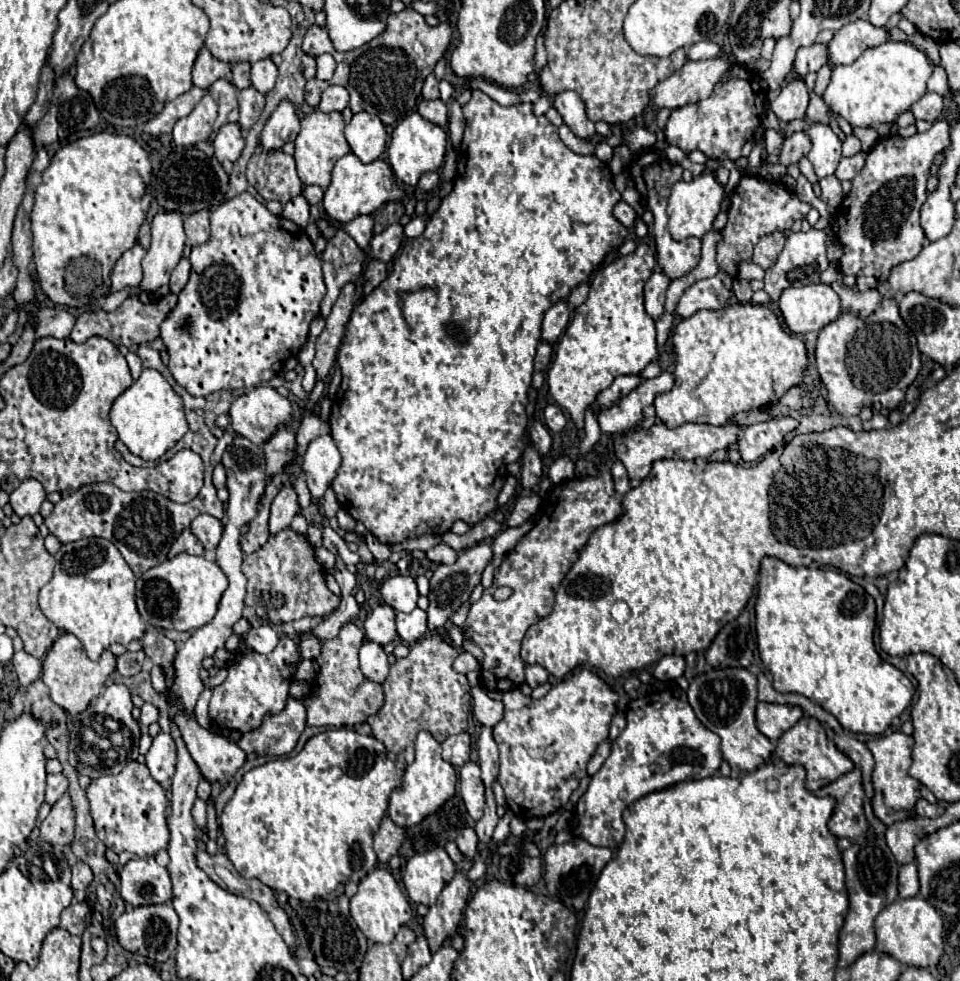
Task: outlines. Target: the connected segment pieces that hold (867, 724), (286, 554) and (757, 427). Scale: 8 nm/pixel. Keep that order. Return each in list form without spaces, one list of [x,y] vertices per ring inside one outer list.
[[[765,557],[761,561],[761,573],[759,573],[759,583],[757,583],[757,605],[755,605],[755,613],[757,613],[757,621],[755,621],[755,629],[757,629],[757,647],[759,647],[759,655],[761,661],[765,663],[765,667],[771,671],[773,675],[773,687],[781,693],[799,693],[805,695],[807,699],[811,699],[813,703],[819,703],[825,711],[829,711],[831,715],[835,715],[835,719],[851,733],[869,733],[869,735],[881,735],[887,731],[887,727],[891,725],[893,717],[899,717],[911,703],[913,699],[913,683],[891,663],[883,661],[879,657],[879,653],[875,651],[875,643],[873,643],[873,631],[875,631],[875,601],[873,597],[857,583],[853,583],[845,573],[835,571],[835,569],[809,569],[809,567],[791,567],[787,563],[783,563],[781,559],[775,557]]]
[[[283,529],[277,535],[271,535],[259,551],[245,555],[243,573],[247,577],[245,603],[255,607],[259,617],[267,617],[273,623],[295,621],[307,615],[327,617],[339,607],[339,597],[327,589],[325,569],[317,563],[311,543],[299,537],[293,529]]]
[[[779,417],[765,423],[747,425],[739,435],[741,459],[747,463],[757,461],[767,451],[775,449],[777,445],[783,445],[783,437],[797,427],[799,427],[799,421],[793,417]]]

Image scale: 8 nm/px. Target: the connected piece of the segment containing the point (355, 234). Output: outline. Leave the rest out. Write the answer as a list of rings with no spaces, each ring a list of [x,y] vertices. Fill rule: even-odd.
[[[359,215],[351,223],[345,223],[343,229],[357,241],[361,249],[369,249],[369,241],[373,237],[373,219],[369,215]]]

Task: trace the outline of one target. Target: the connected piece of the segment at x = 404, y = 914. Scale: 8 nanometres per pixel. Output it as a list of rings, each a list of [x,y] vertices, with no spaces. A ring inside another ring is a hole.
[[[381,867],[367,873],[367,877],[359,883],[359,891],[351,899],[351,917],[371,943],[391,943],[399,927],[405,925],[411,919],[411,915],[411,905],[403,895],[401,887],[393,879],[393,875]]]

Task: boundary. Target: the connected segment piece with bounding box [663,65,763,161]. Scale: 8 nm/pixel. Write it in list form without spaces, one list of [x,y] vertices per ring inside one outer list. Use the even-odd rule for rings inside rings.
[[[733,65],[731,71],[715,85],[709,99],[699,103],[687,103],[687,107],[677,107],[663,129],[665,141],[677,145],[683,151],[701,149],[711,159],[731,159],[741,157],[745,141],[749,141],[761,123],[761,99],[759,99],[759,77],[745,67]]]

